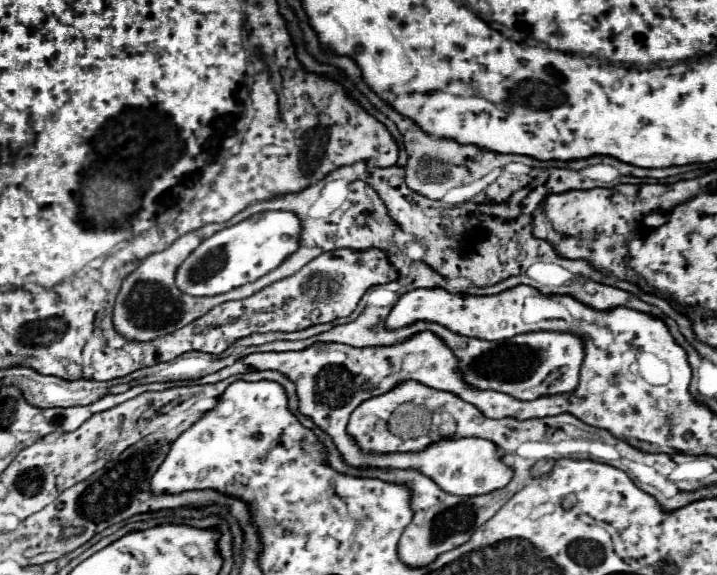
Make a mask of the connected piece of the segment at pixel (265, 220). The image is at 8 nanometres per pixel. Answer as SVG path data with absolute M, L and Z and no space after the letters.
M266 211L204 239L178 267L176 287L192 297L220 295L260 279L298 249L300 221L288 211Z

